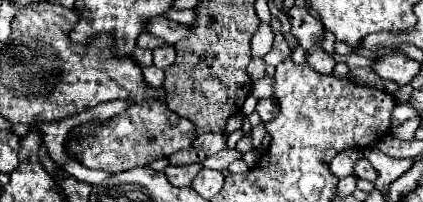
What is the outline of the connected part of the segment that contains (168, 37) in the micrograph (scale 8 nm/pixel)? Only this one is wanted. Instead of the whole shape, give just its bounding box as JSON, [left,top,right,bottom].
[146,17,190,45]

